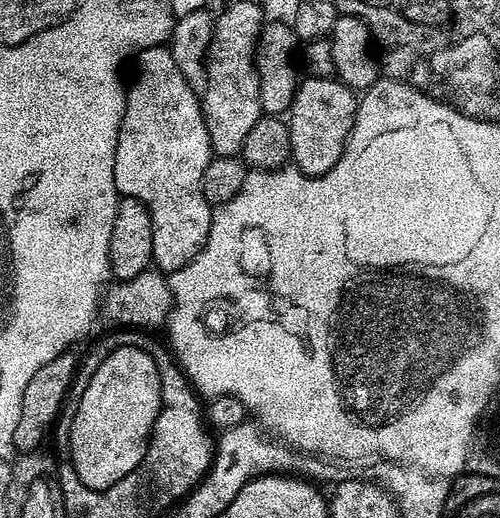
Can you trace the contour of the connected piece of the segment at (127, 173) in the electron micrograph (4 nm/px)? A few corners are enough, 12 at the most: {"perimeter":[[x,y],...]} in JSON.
{"perimeter":[[168,45],[136,55],[113,175],[152,261],[188,266],[215,210],[202,99]]}

